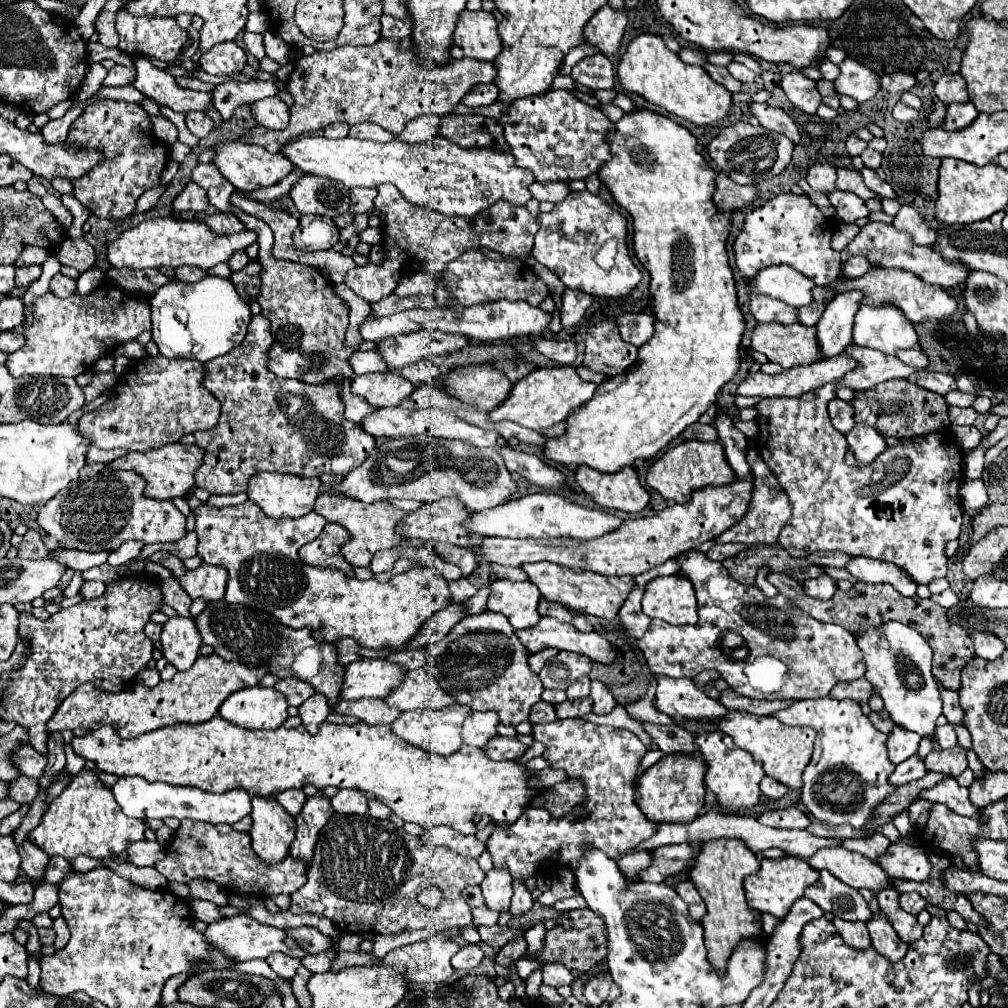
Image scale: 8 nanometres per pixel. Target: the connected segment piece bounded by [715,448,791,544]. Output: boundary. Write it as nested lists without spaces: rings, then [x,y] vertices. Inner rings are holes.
[[[751,448],[747,452],[747,464],[751,466],[753,476],[757,478],[755,484],[755,492],[753,492],[753,500],[751,500],[751,512],[747,512],[747,516],[731,526],[727,532],[723,532],[721,536],[715,538],[717,544],[729,544],[729,542],[743,542],[743,544],[773,544],[781,532],[782,527],[786,524],[789,516],[791,516],[791,502],[787,498],[787,494],[783,492],[781,484],[777,482],[777,478],[773,476],[773,472],[767,468],[767,464],[763,462],[763,458],[759,456],[759,452],[755,448]],[[773,538],[773,542],[769,542]]]

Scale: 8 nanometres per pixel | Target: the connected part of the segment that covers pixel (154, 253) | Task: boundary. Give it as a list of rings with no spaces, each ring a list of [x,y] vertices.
[[[173,216],[153,218],[141,222],[139,226],[123,232],[115,242],[107,246],[109,262],[113,268],[179,268],[179,266],[197,266],[201,270],[209,270],[219,262],[229,262],[235,252],[243,252],[247,246],[257,242],[255,230],[241,230],[237,234],[215,234],[205,222],[189,222],[177,220]]]

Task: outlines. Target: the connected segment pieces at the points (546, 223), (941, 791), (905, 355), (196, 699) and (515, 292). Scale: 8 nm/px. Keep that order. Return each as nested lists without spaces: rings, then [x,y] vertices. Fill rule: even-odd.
[[[589,190],[571,192],[563,202],[555,204],[551,212],[539,214],[537,222],[539,232],[535,236],[535,248],[531,256],[547,266],[555,276],[559,276],[567,288],[579,288],[591,296],[601,298],[621,298],[641,282],[641,272],[627,252],[627,220],[601,196],[595,196]],[[609,238],[617,238],[619,252],[615,256],[615,266],[611,270],[603,270],[597,266],[593,256]]]
[[[947,776],[947,780],[943,780],[943,784],[939,784],[939,788],[931,788],[931,792],[927,792],[925,800],[947,804],[953,812],[957,812],[961,816],[971,816],[971,818],[977,818],[979,822],[985,822],[981,810],[971,804],[969,790],[961,788],[955,782],[955,778],[951,778],[951,776]]]
[[[915,346],[915,348],[909,348],[909,350],[899,350],[897,354],[895,354],[899,360],[903,360],[905,364],[911,364],[911,366],[915,366],[915,368],[927,368],[927,364],[929,364],[929,358],[925,356],[925,352],[919,348],[919,346]]]
[[[211,654],[211,656],[199,656],[199,660],[195,660],[191,670],[177,672],[169,682],[159,682],[155,688],[137,684],[123,692],[113,694],[95,688],[91,682],[85,682],[65,698],[65,702],[59,706],[47,728],[49,732],[63,732],[65,728],[95,730],[105,724],[111,724],[117,730],[127,726],[127,736],[139,736],[141,732],[151,732],[155,728],[181,722],[201,724],[217,714],[219,706],[229,694],[247,686],[257,686],[267,672],[269,670],[263,666],[247,668],[245,664],[231,664],[217,654]]]
[[[467,250],[463,256],[447,264],[443,272],[443,284],[451,292],[449,306],[473,306],[473,304],[487,304],[495,300],[523,300],[531,306],[539,306],[547,296],[547,284],[535,276],[535,272],[521,260],[493,260],[487,258],[481,250]]]

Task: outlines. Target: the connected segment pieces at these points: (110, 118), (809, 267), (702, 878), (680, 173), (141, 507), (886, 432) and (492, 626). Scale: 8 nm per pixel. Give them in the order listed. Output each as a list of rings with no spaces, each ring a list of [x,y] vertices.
[[[101,100],[85,108],[85,112],[71,124],[71,144],[87,144],[105,154],[103,164],[93,168],[89,176],[73,182],[73,196],[99,218],[123,220],[133,214],[137,198],[155,188],[161,172],[169,160],[169,146],[155,138],[147,112],[139,104]]]
[[[777,194],[747,214],[743,230],[733,246],[737,268],[745,280],[753,280],[755,272],[767,266],[791,264],[795,270],[815,280],[815,284],[827,286],[835,282],[841,272],[839,252],[831,248],[833,232],[835,222],[829,222],[829,218],[821,214],[821,210],[811,202],[807,194]]]
[[[717,838],[701,844],[701,852],[695,856],[693,866],[689,868],[689,878],[707,904],[707,914],[701,920],[705,930],[705,946],[709,952],[709,960],[717,970],[725,970],[727,958],[731,956],[735,944],[743,938],[755,938],[761,934],[761,914],[751,910],[745,900],[743,880],[747,874],[755,874],[759,870],[757,854],[753,854],[743,840],[739,838]]]
[[[637,110],[625,114],[615,132],[609,132],[611,160],[599,170],[601,182],[611,190],[615,202],[633,216],[633,248],[639,262],[651,274],[651,304],[655,316],[655,334],[639,348],[639,358],[629,370],[601,382],[589,402],[569,412],[567,430],[559,438],[547,440],[545,458],[563,466],[589,466],[603,474],[619,472],[637,460],[653,458],[687,426],[717,402],[719,390],[737,374],[739,342],[745,332],[745,320],[737,306],[735,278],[729,268],[727,238],[731,220],[713,204],[717,172],[697,150],[697,140],[687,128],[671,118]]]
[[[87,464],[79,480],[63,488],[39,510],[39,526],[53,536],[61,548],[85,552],[117,550],[127,540],[175,542],[185,536],[185,516],[173,502],[143,496],[147,482],[137,472],[111,470],[105,464]]]
[[[887,380],[883,384],[877,384],[869,390],[855,392],[855,398],[849,402],[855,410],[855,422],[867,424],[875,428],[883,436],[893,438],[909,438],[909,436],[921,436],[927,432],[935,432],[941,428],[947,428],[949,414],[947,414],[947,402],[943,396],[927,392],[919,388],[911,380]]]
[[[483,612],[479,616],[465,616],[459,624],[453,626],[453,630],[427,648],[429,652],[429,662],[425,666],[435,680],[439,680],[439,686],[447,688],[459,704],[471,706],[473,710],[493,710],[499,714],[499,720],[507,726],[517,726],[519,722],[529,720],[529,710],[533,704],[541,700],[543,694],[543,684],[539,684],[539,676],[531,672],[527,664],[527,650],[519,644],[519,638],[515,636],[515,628],[511,628],[509,620],[505,616],[499,616],[497,612]]]

